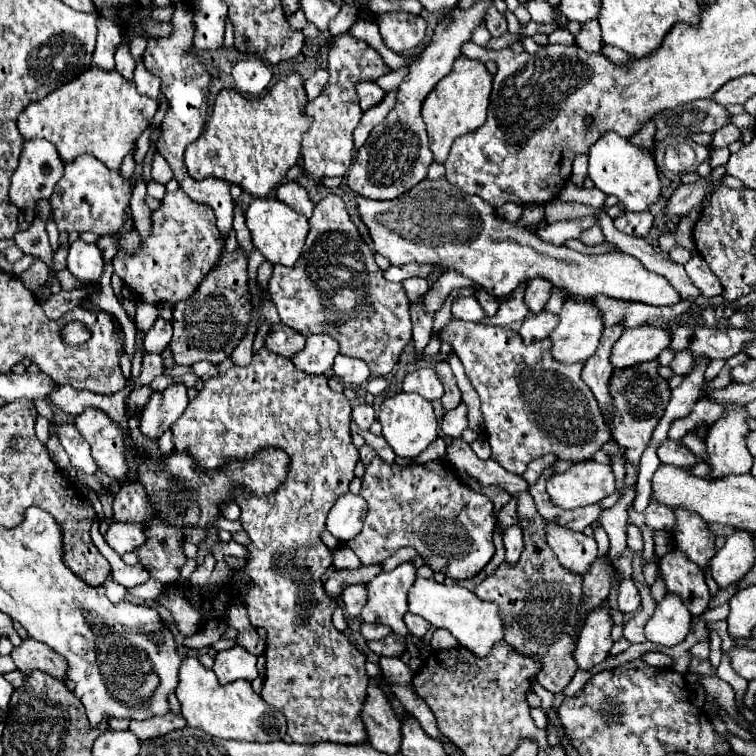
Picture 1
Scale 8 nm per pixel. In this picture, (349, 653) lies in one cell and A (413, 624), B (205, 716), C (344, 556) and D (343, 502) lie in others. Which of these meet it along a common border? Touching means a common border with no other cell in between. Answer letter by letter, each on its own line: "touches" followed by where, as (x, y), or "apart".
A: apart
B: touches (277, 709)
C: touches (332, 558)
D: touches (331, 508)

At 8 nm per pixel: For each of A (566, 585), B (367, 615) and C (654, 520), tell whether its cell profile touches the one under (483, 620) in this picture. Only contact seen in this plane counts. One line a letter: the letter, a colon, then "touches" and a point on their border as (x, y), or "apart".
A: touches (498, 610)
B: touches (408, 593)
C: apart

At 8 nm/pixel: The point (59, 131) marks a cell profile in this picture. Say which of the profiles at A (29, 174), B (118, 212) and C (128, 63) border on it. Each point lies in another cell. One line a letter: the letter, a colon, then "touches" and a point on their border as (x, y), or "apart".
A: touches (51, 143)
B: touches (96, 158)
C: touches (122, 75)

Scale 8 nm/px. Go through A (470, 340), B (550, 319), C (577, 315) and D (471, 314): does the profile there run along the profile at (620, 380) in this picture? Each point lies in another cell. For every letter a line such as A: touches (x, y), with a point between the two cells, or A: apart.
A: touches (610, 431)
B: apart
C: apart
D: apart

